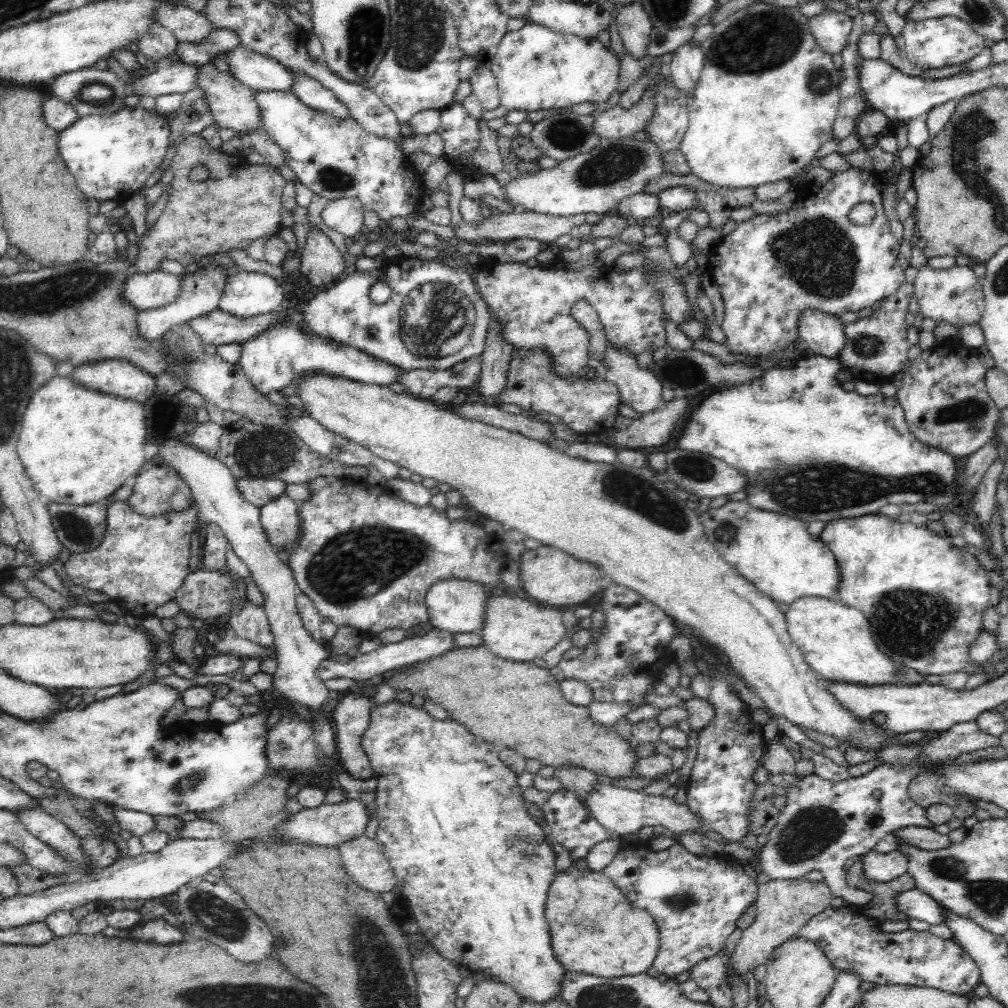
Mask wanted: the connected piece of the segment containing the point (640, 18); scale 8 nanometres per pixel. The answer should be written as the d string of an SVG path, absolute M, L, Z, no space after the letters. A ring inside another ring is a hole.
M641 2L622 5L616 15L616 21L625 51L634 58L644 58L648 54L653 24Z

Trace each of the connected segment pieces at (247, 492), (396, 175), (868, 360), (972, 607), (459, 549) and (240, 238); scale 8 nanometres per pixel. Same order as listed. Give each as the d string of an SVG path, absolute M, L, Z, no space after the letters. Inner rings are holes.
M235 477L236 490L250 504L262 507L286 492L286 482L280 479Z
M256 91L255 99L261 109L263 128L270 139L281 147L286 164L300 180L301 184L312 192L327 198L328 201L338 198L357 198L365 210L378 214L381 222L388 223L394 216L408 216L417 213L425 198L425 186L416 171L407 163L406 156L399 150L396 140L386 139L369 134L352 117L340 119L328 113L308 108L302 104L294 92L260 92Z
M912 279L911 284L906 280L894 294L884 299L880 308L874 309L872 315L845 325L846 344L838 359L843 368L851 372L853 378L880 383L883 380L892 379L893 375L903 370L904 363L908 360L908 350L910 350L910 343L906 339L908 325L904 318L909 312L908 306L914 296Z
M866 514L856 518L843 518L826 522L818 538L832 551L840 569L841 586L838 592L838 602L842 605L859 609L866 616L876 645L889 660L892 660L896 667L907 667L916 670L925 674L928 678L932 675L940 676L949 672L964 672L967 670L967 667L972 662L969 656L970 645L984 631L984 612L987 609L996 607L1005 595L998 587L993 588L990 583L990 576L988 576L988 569L982 566L977 557L967 552L965 547L956 547L952 543L952 538L946 536L945 533L937 533L926 529L925 526L917 526L911 522L890 520L888 516L878 516L878 514Z
M319 476L311 481L305 482L309 490L310 498L299 505L299 517L301 533L299 541L290 547L287 552L287 565L292 569L295 576L295 582L298 592L308 596L310 601L314 602L314 607L324 620L334 622L338 627L350 626L357 628L363 637L375 637L387 629L400 628L400 630L409 630L416 624L429 622L428 607L426 607L426 596L428 589L438 580L446 578L459 578L460 580L472 580L487 589L500 589L501 572L506 561L506 553L502 550L499 536L488 533L484 530L481 521L466 518L449 519L445 511L436 510L433 506L416 506L409 502L404 502L398 497L392 495L386 487L382 485L370 485L367 481L356 482L342 480L335 476Z
M201 134L190 135L177 146L176 155L171 159L170 169L174 172L174 180L170 184L168 202L164 206L158 220L146 229L143 238L133 240L139 249L138 257L134 262L137 272L156 272L160 268L160 262L164 260L176 260L183 266L193 262L205 261L211 255L226 254L230 250L246 251L250 244L262 236L273 236L282 227L282 193L286 181L279 170L267 165L252 164L242 160L238 166L232 165L232 156L223 151L213 150L208 147ZM204 164L209 168L209 178L203 182L190 180L192 168Z

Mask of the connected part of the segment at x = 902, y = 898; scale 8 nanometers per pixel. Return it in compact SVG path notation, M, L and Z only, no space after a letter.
M916 887L894 896L896 908L908 915L908 918L922 920L930 925L942 924L946 909L932 896L918 890Z

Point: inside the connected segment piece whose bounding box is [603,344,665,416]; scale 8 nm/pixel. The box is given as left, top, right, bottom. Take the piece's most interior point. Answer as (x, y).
(639, 388)

